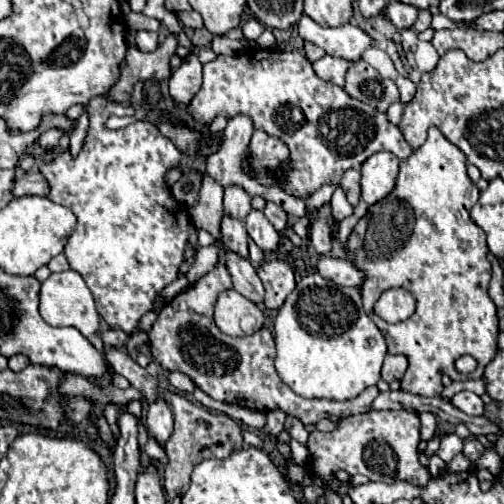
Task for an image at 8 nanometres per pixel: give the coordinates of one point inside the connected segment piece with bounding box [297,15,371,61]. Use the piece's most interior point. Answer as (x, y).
(347, 41)

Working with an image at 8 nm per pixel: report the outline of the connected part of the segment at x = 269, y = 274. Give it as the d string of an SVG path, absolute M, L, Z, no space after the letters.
M273 259L273 261L264 262L257 269L257 274L266 291L265 307L271 311L281 309L289 293L295 289L295 269L291 267L291 263Z

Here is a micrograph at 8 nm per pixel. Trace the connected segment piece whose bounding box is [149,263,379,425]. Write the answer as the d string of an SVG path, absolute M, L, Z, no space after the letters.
M219 263L209 275L201 277L193 287L175 295L159 313L151 327L149 341L155 361L167 371L181 371L193 379L193 383L203 389L209 397L217 401L235 403L253 411L275 411L283 409L289 415L301 419L305 425L313 425L327 415L357 415L369 411L369 403L379 395L377 387L367 387L359 397L351 401L331 401L331 399L305 399L291 391L273 365L275 361L275 341L267 329L255 331L247 337L229 337L217 329L211 311L217 295L231 289L233 281L223 263Z

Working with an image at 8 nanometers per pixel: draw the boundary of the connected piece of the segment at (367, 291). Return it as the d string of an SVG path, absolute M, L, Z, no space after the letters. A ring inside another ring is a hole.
M429 127L427 141L415 149L405 161L399 165L399 177L395 189L379 203L371 205L367 215L353 229L347 249L349 259L365 271L365 287L361 287L363 307L367 315L377 323L381 333L385 335L387 349L393 355L405 355L409 359L407 373L401 379L401 389L425 397L441 395L441 375L445 373L453 381L477 379L483 375L485 365L493 359L497 351L497 333L499 319L497 307L489 297L489 281L491 281L491 263L485 259L487 243L485 233L471 221L469 211L479 199L479 189L467 175L467 159L459 147L443 137L437 127ZM391 287L403 287L413 293L417 299L415 313L401 323L387 323L379 319L373 311L375 301L383 291ZM463 355L473 355L477 361L477 369L469 375L463 375L455 369L455 361Z

